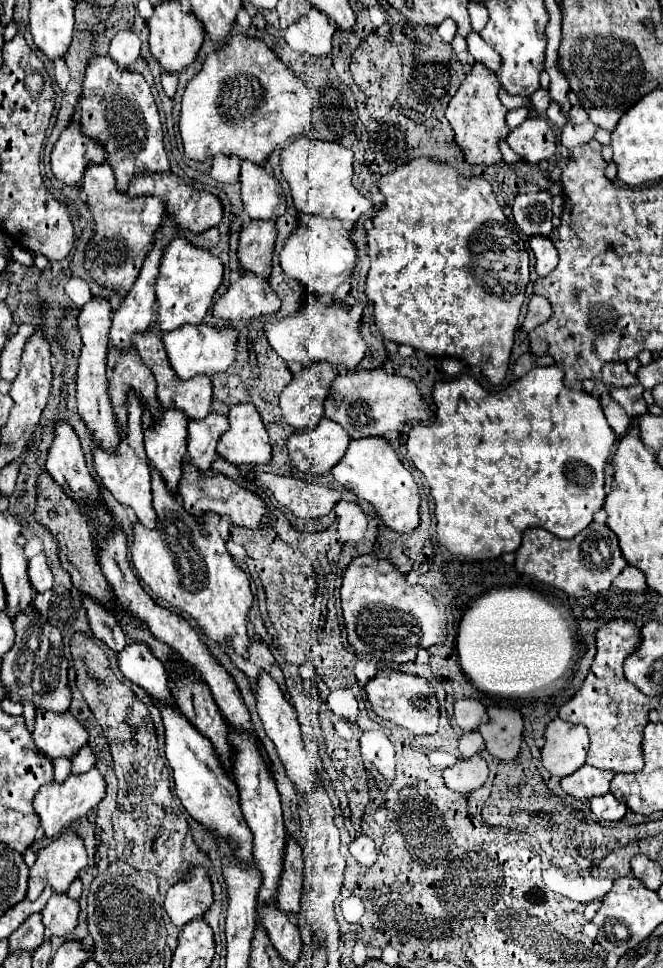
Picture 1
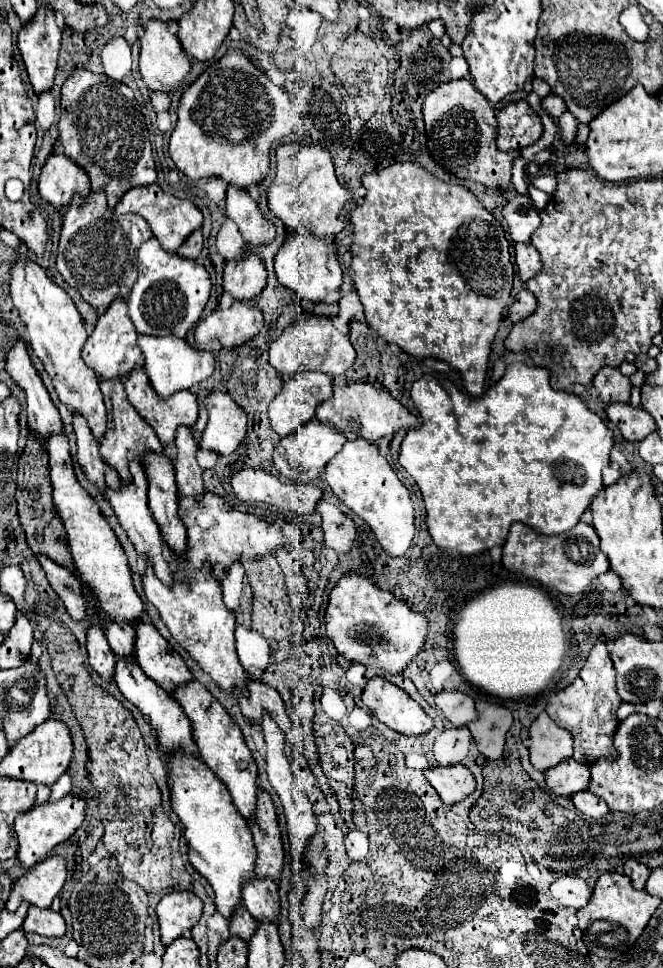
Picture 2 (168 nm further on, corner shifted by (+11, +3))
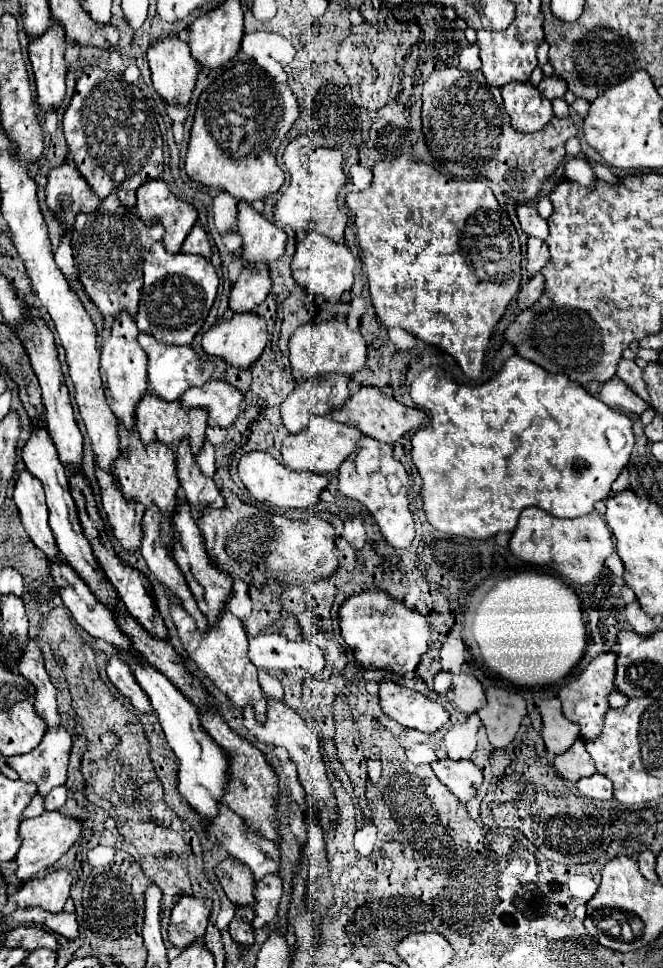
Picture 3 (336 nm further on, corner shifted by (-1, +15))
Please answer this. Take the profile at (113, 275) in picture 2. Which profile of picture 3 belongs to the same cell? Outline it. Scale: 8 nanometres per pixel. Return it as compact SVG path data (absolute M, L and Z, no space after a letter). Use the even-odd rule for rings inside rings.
M115 194L107 196L97 212L79 214L75 220L75 230L71 232L71 246L75 266L79 270L79 280L85 286L87 296L99 308L103 316L117 318L121 312L137 314L139 294L143 286L141 260L149 252L151 244L161 240L161 224L147 228L133 212L127 212L125 206L117 200Z

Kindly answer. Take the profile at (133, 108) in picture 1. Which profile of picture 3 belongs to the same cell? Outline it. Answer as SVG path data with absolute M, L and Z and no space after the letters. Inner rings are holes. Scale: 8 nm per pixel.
M93 66L85 68L63 116L63 130L69 156L101 200L115 192L125 208L133 208L137 202L135 190L163 172L163 140L157 118L151 114L143 92L121 74Z

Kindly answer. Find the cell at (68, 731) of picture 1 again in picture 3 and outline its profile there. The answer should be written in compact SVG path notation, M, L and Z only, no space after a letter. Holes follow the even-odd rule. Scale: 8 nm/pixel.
M61 726L45 732L41 744L29 754L7 758L9 766L17 770L19 778L37 784L37 794L47 796L51 788L65 784L71 750L71 734Z

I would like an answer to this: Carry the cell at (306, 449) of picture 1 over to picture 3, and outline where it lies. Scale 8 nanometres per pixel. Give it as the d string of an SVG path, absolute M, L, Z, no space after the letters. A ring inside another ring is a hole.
M313 416L309 426L299 432L299 434L291 434L283 440L281 446L281 456L283 456L283 464L291 470L309 470L309 472L317 472L317 474L335 474L341 466L341 462L355 452L357 442L363 434L357 432L357 428L335 422L331 418L321 418L321 416Z

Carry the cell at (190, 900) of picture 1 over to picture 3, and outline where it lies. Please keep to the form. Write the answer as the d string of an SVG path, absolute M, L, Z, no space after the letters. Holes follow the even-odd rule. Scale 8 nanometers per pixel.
M181 896L179 902L171 910L169 942L175 948L183 950L189 944L201 940L205 936L209 914L211 914L211 900L209 898Z

